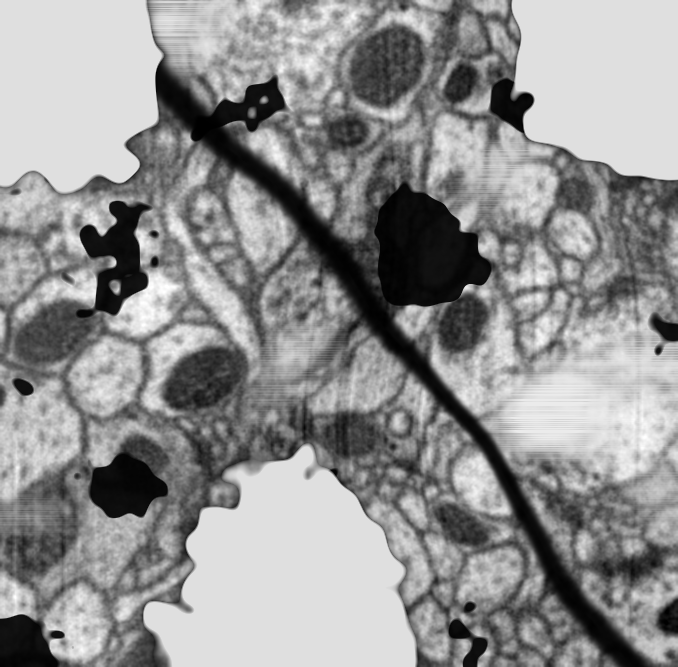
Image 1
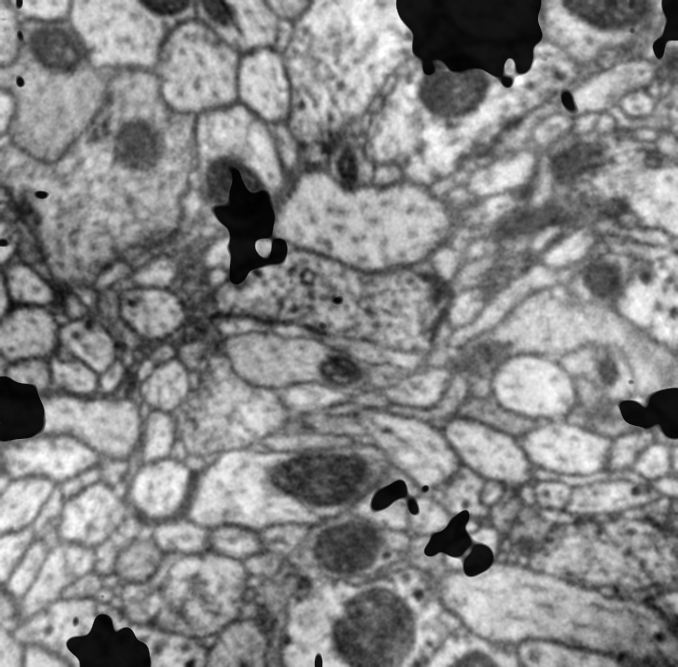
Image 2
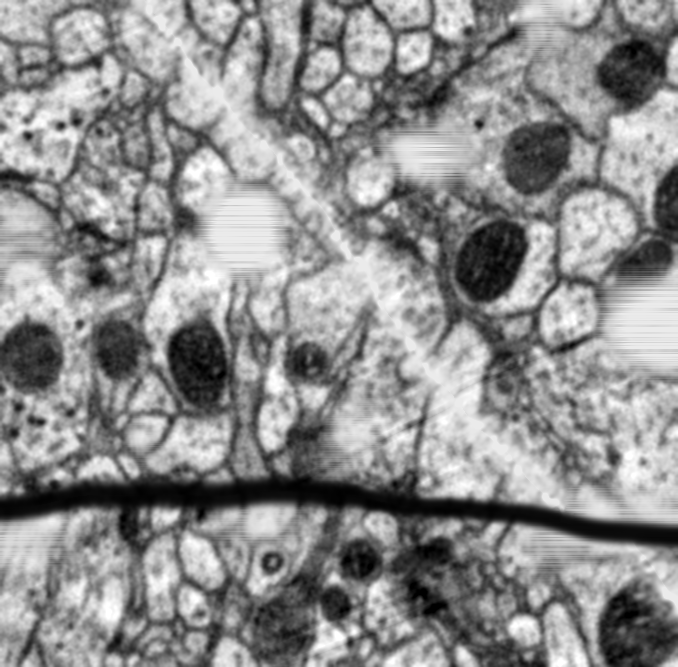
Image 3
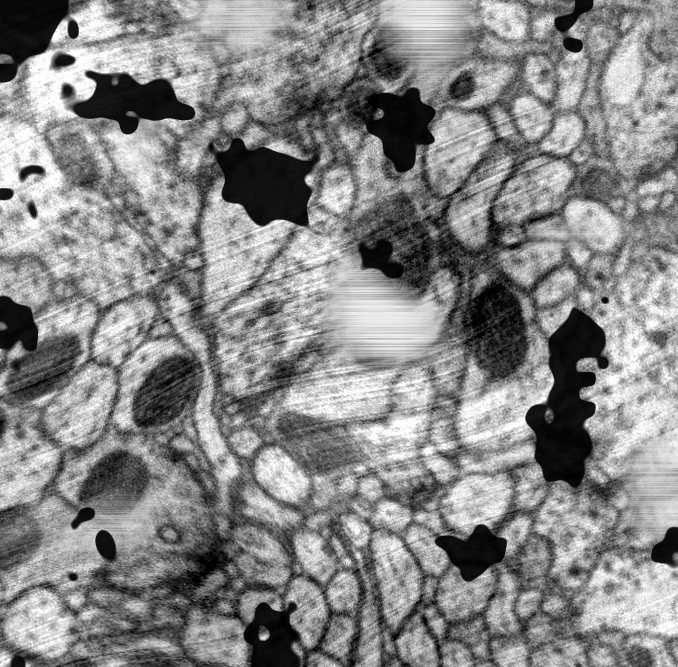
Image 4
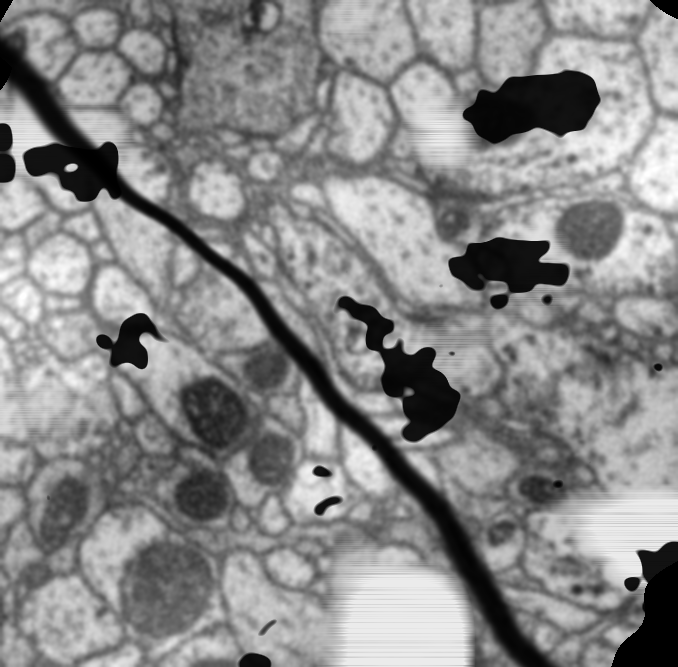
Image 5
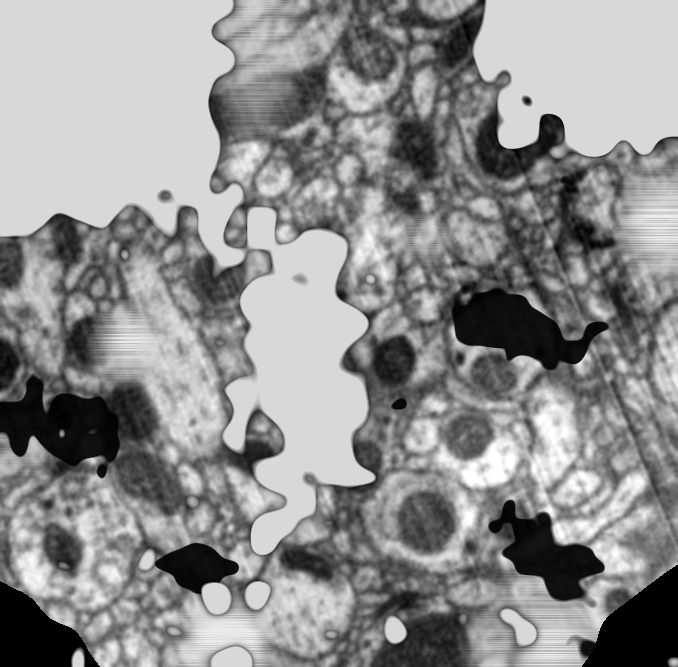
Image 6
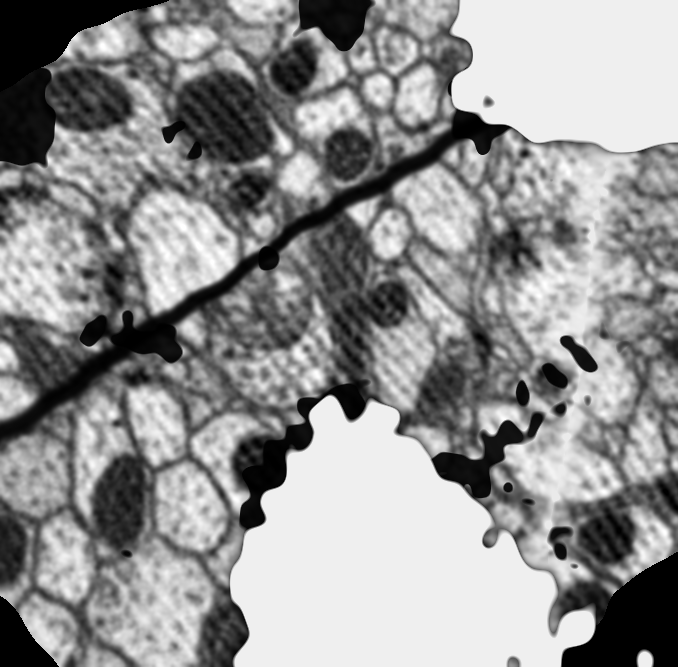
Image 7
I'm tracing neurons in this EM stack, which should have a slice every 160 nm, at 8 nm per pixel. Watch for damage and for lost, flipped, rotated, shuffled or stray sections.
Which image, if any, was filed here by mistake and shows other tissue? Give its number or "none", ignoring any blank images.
6

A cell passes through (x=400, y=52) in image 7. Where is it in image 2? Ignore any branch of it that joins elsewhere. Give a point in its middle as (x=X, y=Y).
(x=554, y=495)

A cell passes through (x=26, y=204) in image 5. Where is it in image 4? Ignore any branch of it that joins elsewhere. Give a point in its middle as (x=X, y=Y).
(x=414, y=643)

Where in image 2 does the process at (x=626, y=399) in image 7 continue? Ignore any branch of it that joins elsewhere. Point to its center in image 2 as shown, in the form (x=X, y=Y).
(x=91, y=515)

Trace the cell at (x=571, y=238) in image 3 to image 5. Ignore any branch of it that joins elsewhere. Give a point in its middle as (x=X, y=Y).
(x=363, y=28)

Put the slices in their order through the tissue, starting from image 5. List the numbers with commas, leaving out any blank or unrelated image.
5, 2, 3, 4, 1, 7

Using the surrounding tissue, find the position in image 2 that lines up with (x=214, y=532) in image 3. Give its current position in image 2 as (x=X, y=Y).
(x=585, y=455)

